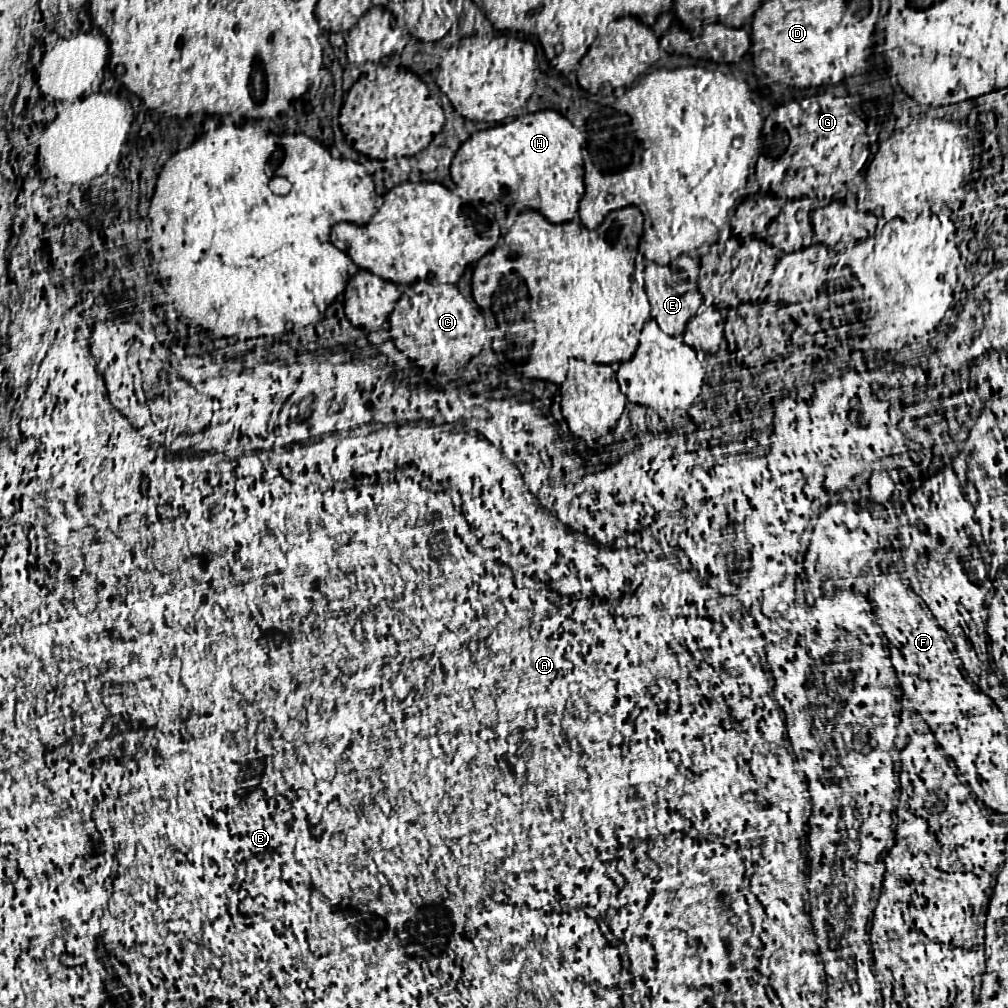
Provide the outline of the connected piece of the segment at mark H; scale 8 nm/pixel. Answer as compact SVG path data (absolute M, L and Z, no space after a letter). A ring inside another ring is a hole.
M543 109L537 113L527 113L511 123L495 125L473 133L457 151L451 165L451 181L465 189L469 201L485 201L505 209L509 221L523 211L541 211L553 223L567 223L575 217L579 201L585 195L583 181L583 161L581 161L581 137L577 127L567 121L557 109Z

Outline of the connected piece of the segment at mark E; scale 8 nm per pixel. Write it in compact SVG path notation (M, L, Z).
M679 255L669 265L649 263L645 269L645 295L649 301L649 313L659 323L659 327L673 337L683 335L687 321L695 315L695 311L701 305L701 299L695 289L697 267L699 263L695 259L691 259L689 255Z

